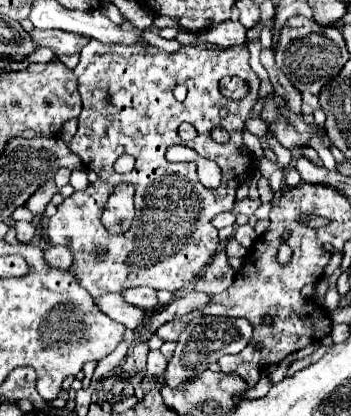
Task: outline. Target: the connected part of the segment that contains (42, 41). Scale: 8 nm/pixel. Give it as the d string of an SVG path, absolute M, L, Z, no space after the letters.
M33 30L31 38L35 40L37 48L51 48L67 68L75 68L79 62L81 48L91 38L79 38L77 34L69 34L67 30Z

